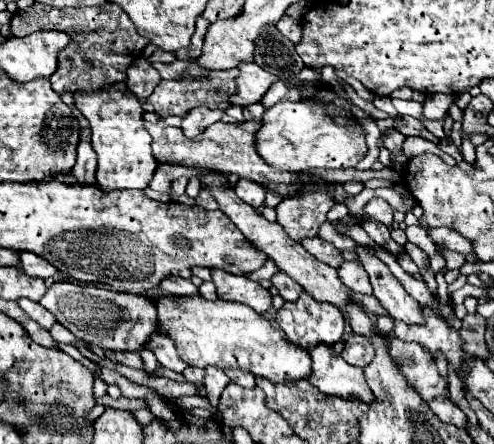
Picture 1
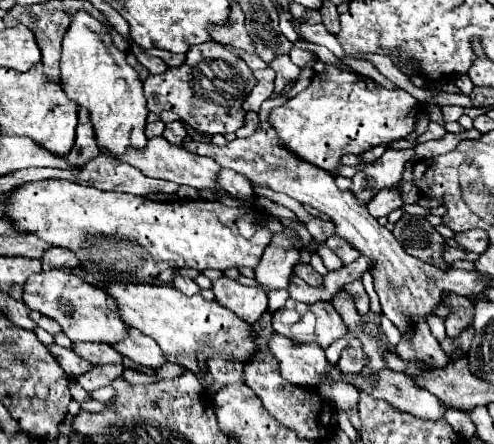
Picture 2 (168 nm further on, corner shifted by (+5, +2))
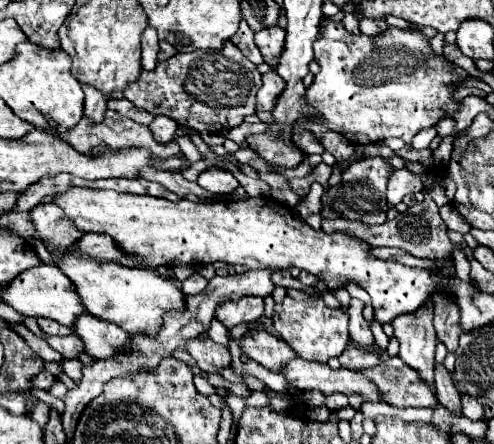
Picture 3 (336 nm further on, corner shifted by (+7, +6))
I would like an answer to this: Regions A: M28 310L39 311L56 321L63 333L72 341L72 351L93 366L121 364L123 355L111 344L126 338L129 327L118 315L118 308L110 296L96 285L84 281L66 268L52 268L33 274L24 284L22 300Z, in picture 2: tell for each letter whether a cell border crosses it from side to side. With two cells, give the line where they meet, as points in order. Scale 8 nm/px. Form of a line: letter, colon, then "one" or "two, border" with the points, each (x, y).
A: two, border (72, 342), (98, 341), (110, 344)

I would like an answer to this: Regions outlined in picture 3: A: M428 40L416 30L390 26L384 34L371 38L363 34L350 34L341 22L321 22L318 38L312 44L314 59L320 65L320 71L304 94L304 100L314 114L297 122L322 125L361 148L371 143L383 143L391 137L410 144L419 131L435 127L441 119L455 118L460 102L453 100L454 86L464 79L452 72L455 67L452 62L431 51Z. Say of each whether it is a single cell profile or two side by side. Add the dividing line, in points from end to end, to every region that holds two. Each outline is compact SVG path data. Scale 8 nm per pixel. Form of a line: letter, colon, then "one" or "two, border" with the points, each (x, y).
A: one

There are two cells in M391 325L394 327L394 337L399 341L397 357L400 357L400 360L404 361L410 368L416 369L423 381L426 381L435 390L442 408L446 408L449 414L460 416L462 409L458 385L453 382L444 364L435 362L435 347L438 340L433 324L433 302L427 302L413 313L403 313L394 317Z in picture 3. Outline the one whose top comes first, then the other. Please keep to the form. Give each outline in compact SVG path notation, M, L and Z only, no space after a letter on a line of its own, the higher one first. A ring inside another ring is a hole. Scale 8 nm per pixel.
M429 301L413 313L403 313L391 322L394 337L399 341L397 357L410 368L416 369L423 381L433 390L433 365L438 343L433 324L433 302Z
M435 362L433 365L433 384L441 407L446 408L449 414L460 416L462 409L458 385L453 382L448 369L442 363Z

